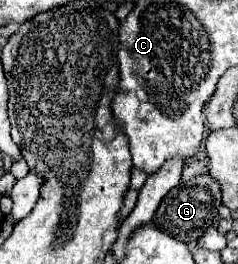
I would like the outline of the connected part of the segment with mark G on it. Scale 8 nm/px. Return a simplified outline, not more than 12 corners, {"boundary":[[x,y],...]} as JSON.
{"boundary":[[209,174],[167,192],[155,224],[191,244],[213,224],[221,192]]}

